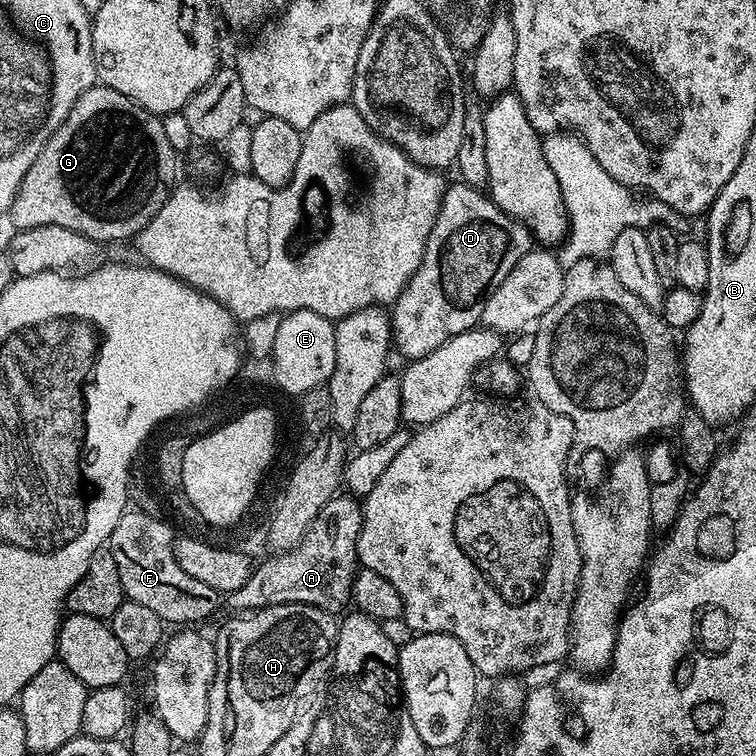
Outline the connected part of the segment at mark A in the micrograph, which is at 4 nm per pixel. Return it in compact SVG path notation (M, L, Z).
M337 494L330 502L326 502L326 506L322 506L318 518L314 518L310 530L298 547L273 555L273 560L266 561L261 568L260 565L253 567L250 578L246 578L238 590L227 593L226 600L240 608L236 610L309 604L324 612L343 613L352 598L352 583L358 568L356 547L364 517L361 501L344 495Z

